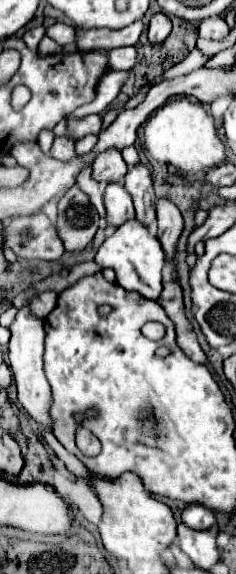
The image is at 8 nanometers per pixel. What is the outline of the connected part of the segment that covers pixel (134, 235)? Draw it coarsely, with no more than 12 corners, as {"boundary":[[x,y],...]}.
{"boundary":[[137,219],[99,247],[101,269],[147,299],[161,295],[165,253]]}

